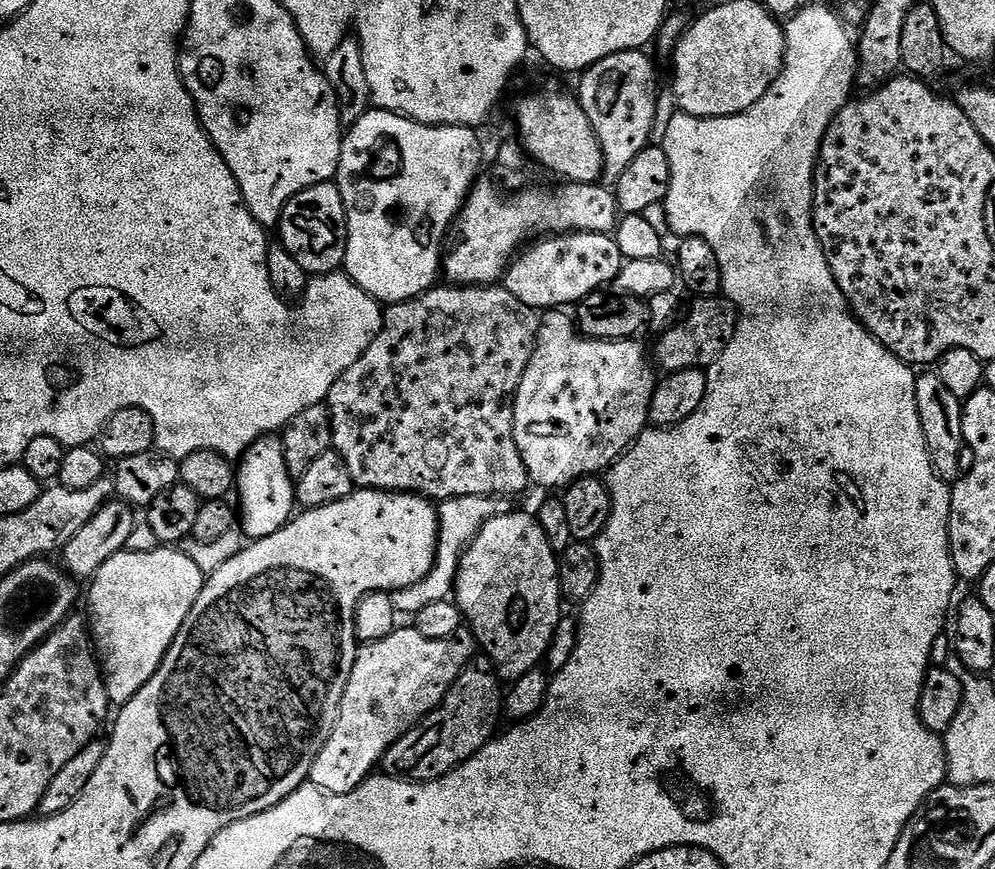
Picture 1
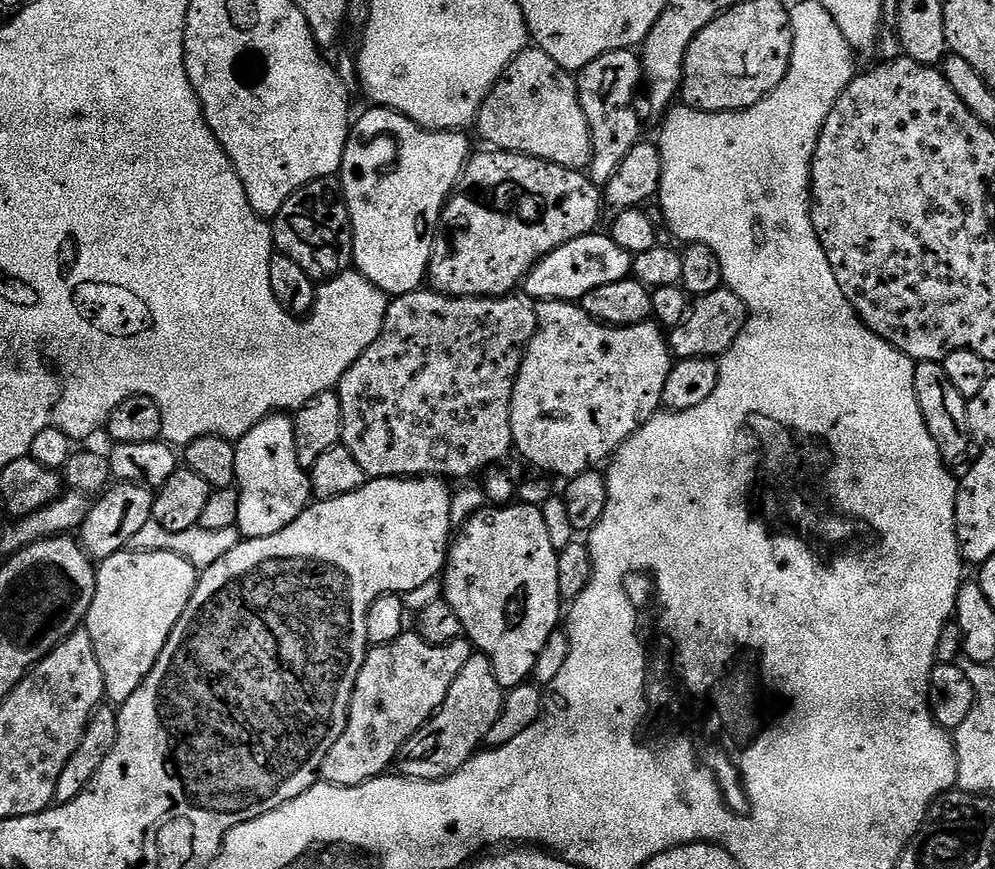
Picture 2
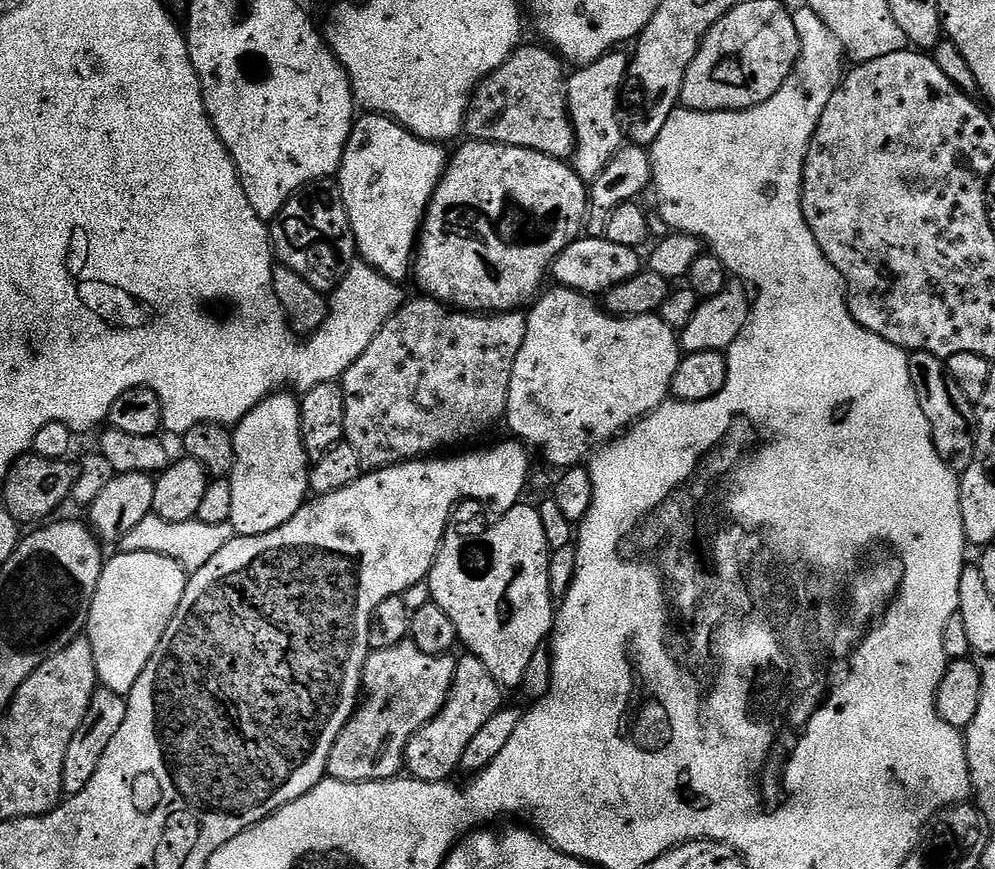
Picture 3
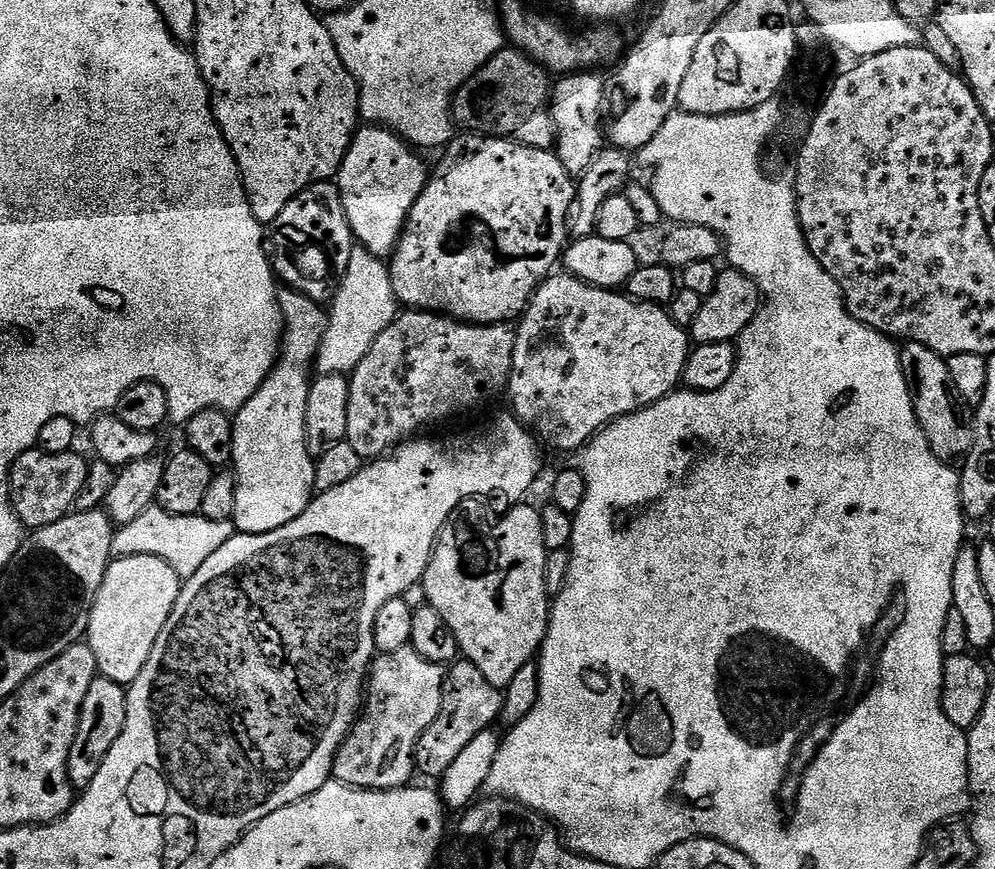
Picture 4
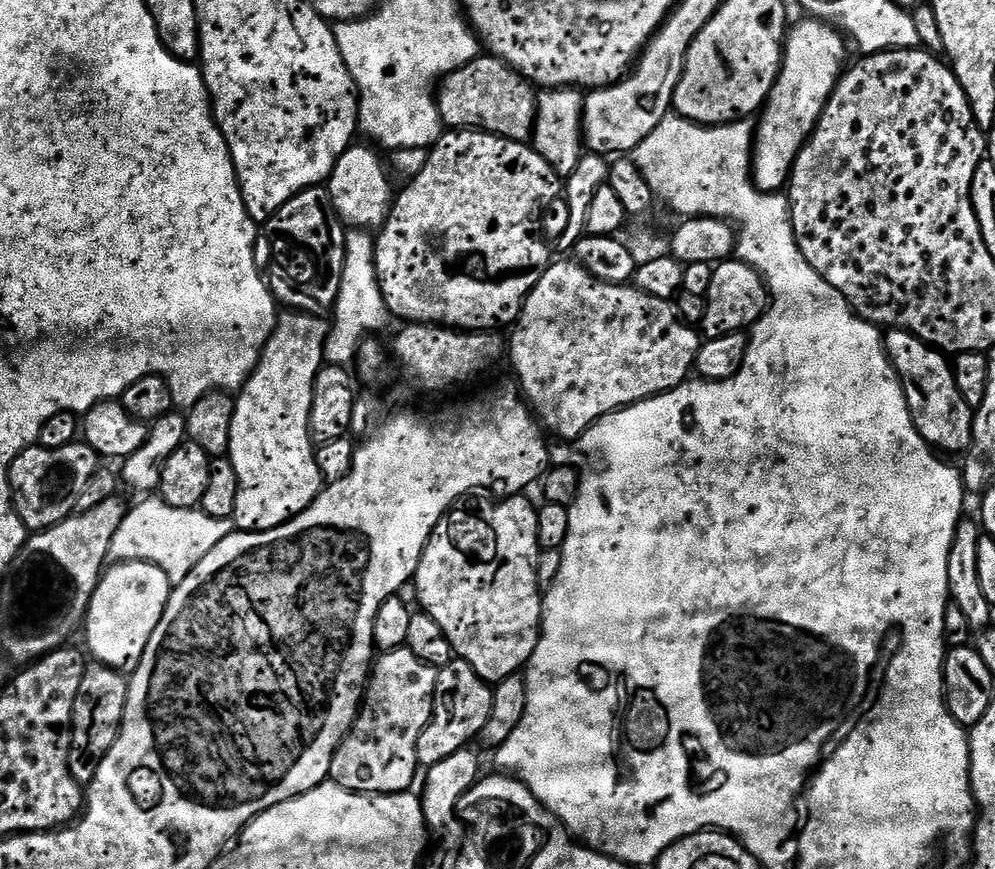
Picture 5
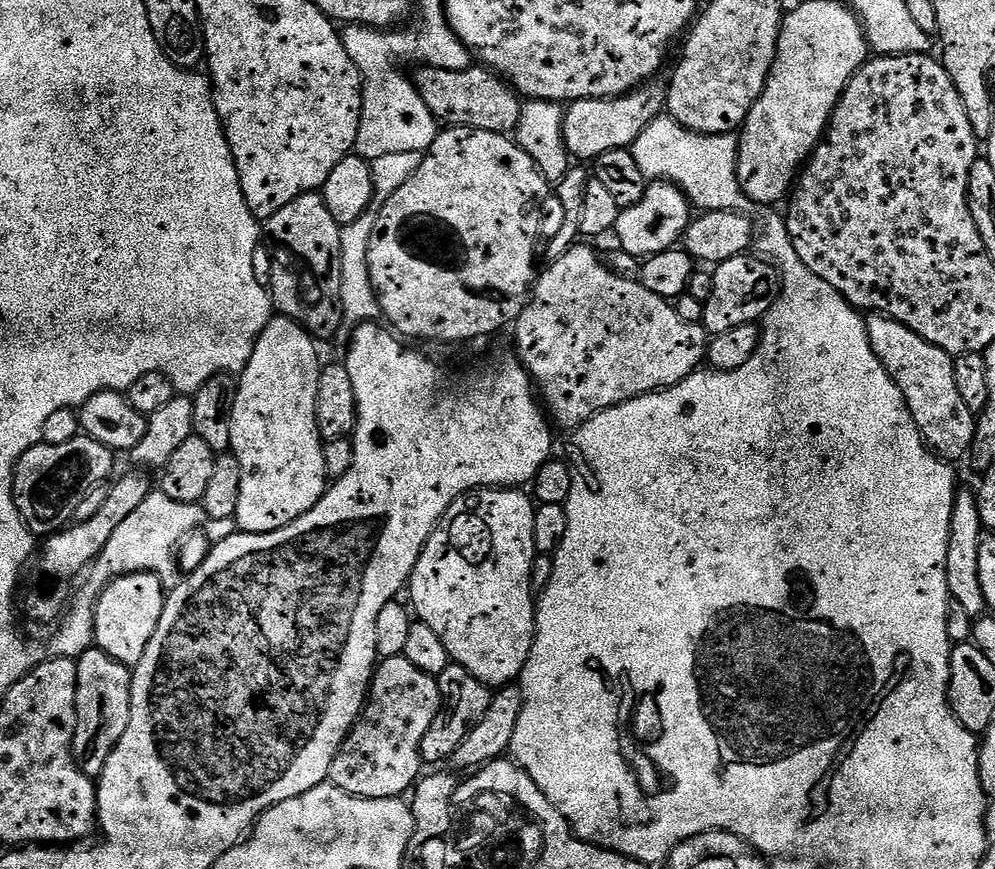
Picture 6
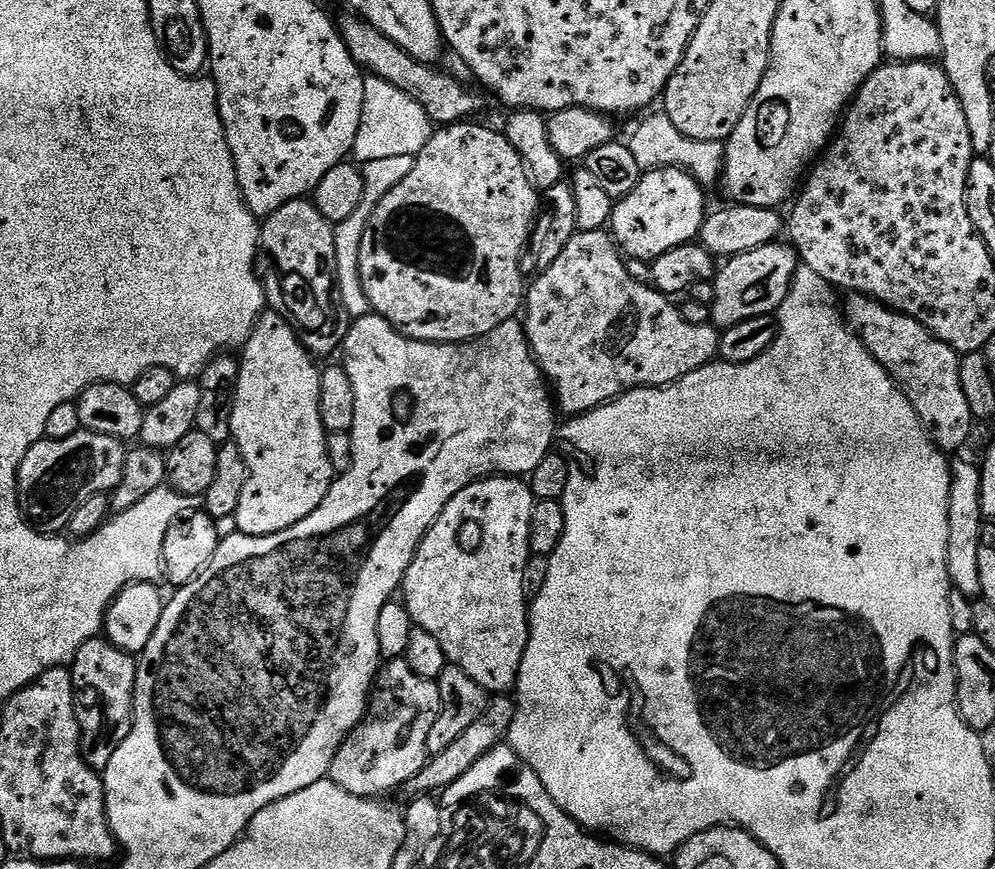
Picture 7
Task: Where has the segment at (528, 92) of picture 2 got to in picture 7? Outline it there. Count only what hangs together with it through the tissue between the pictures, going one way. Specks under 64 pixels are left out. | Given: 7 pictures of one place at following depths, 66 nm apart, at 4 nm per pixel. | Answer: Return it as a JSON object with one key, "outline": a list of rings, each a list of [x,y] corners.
{"outline":[[[344,14],[344,17],[338,20],[338,27],[340,37],[343,38],[346,50],[352,55],[354,62],[359,64],[365,73],[390,82],[390,86],[398,86],[402,94],[410,94],[410,98],[414,98],[414,102],[418,102],[418,106],[426,110],[433,125],[459,124],[475,117],[472,115],[480,108],[479,94],[471,92],[466,85],[459,84],[454,77],[439,72],[439,67],[415,60],[413,56],[406,54],[406,50],[390,42],[386,34],[374,30],[374,26],[370,26],[355,14]]]}

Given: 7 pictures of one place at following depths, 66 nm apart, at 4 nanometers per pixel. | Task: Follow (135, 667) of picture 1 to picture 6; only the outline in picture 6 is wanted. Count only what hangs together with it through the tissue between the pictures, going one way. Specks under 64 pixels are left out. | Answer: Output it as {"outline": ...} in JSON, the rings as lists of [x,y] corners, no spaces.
{"outline":[[[135,572],[113,580],[96,601],[96,639],[95,647],[101,648],[110,658],[129,666],[135,666],[146,654],[154,630],[162,618],[166,589],[159,576],[150,572]]]}

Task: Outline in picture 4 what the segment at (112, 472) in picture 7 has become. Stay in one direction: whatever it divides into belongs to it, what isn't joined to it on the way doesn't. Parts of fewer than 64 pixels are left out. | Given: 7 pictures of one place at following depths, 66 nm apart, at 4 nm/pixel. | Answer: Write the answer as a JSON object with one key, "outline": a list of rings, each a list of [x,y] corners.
{"outline":[[[33,450],[16,459],[10,477],[10,499],[12,509],[25,529],[45,528],[73,511],[78,490],[82,490],[86,482],[89,465],[89,461],[83,460],[78,453],[73,450],[62,454],[46,454]]]}

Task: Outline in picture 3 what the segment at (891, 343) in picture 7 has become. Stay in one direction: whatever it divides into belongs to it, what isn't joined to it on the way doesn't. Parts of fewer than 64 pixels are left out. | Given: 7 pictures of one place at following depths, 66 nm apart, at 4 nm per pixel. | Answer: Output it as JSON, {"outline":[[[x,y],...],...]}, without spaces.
{"outline":[[[913,352],[908,357],[910,366],[910,382],[914,382],[914,390],[918,394],[918,406],[922,406],[922,414],[926,414],[926,422],[930,422],[930,434],[938,454],[952,471],[963,474],[972,461],[972,453],[976,450],[974,435],[974,408],[968,399],[948,379],[948,370],[941,357],[929,352]]]}

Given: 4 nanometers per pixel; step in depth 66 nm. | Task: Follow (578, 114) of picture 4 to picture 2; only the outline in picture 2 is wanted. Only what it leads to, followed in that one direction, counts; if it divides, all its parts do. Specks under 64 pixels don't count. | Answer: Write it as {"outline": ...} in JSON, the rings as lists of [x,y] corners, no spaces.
{"outline":[[[623,48],[614,50],[610,54],[602,54],[602,58],[594,58],[590,66],[586,66],[578,73],[578,87],[580,90],[580,105],[586,116],[592,139],[592,162],[586,169],[589,176],[598,186],[603,186],[614,178],[614,170],[622,166],[622,158],[634,150],[634,146],[641,143],[640,116],[632,103],[636,100],[636,91],[642,88],[641,57],[635,51]]]}

